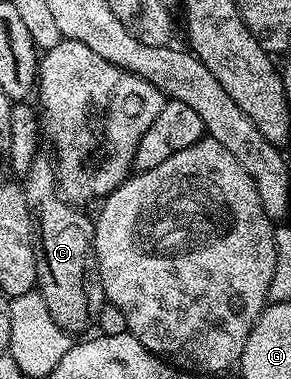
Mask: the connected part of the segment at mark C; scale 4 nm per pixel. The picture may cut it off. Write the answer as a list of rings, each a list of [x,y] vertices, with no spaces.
[[[47,152],[37,153],[34,163],[30,163],[30,171],[23,178],[22,188],[26,207],[30,211],[32,231],[36,235],[36,284],[42,299],[46,299],[46,311],[50,311],[54,323],[62,327],[69,335],[84,335],[93,328],[98,311],[105,305],[104,292],[100,279],[96,275],[96,252],[92,250],[94,231],[93,218],[83,213],[83,208],[65,199],[56,180],[56,167],[53,158]]]

